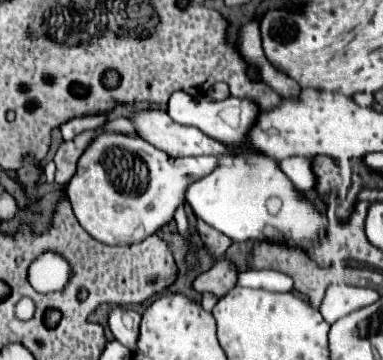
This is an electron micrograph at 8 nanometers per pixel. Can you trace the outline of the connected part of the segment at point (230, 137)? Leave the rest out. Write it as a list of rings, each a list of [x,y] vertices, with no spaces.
[[[174,92],[168,100],[168,116],[178,122],[178,124],[190,124],[200,128],[204,134],[210,138],[218,138],[224,144],[242,144],[248,128],[254,124],[258,116],[258,108],[250,100],[242,100],[236,96],[228,96],[226,100],[220,102],[208,102],[206,98],[192,98],[186,92]]]

